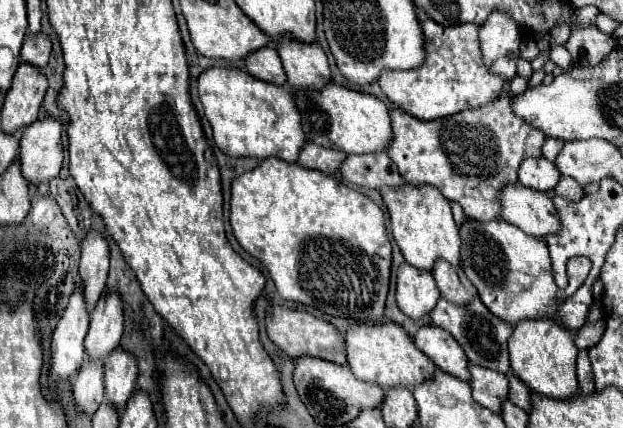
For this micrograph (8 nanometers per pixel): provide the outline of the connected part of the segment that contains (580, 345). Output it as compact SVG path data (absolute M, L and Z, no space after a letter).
M604 320L598 322L586 322L580 330L578 330L578 338L576 338L576 348L578 350L588 350L590 346L594 346L598 342L598 336L604 332Z

